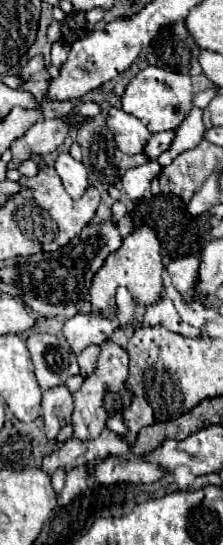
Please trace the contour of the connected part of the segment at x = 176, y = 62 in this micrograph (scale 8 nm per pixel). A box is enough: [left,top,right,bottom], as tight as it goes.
[145,20,197,74]

